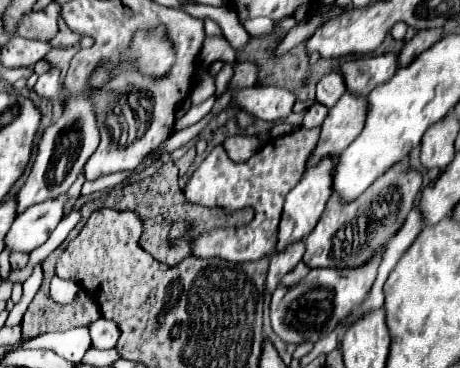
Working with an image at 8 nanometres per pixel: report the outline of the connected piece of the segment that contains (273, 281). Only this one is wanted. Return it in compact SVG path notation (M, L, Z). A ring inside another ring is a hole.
M299 241L299 243L289 245L285 251L281 251L281 253L271 257L271 265L269 265L269 273L267 273L267 283L265 283L265 291L267 293L273 293L281 285L281 279L301 261L303 253L305 253L305 243Z

